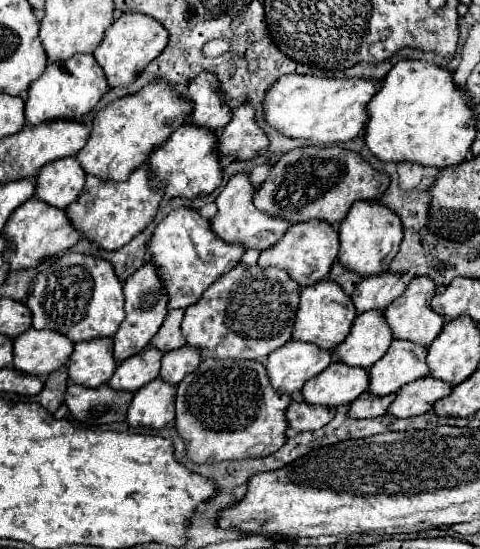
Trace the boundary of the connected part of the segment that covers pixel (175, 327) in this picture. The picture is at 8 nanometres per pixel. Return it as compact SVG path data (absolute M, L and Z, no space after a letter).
M182 309L168 311L166 313L166 321L158 329L158 333L150 341L150 345L154 345L156 349L162 349L162 353L182 347L184 345L184 337L180 333L180 321L182 321L182 317L184 317L184 311Z

